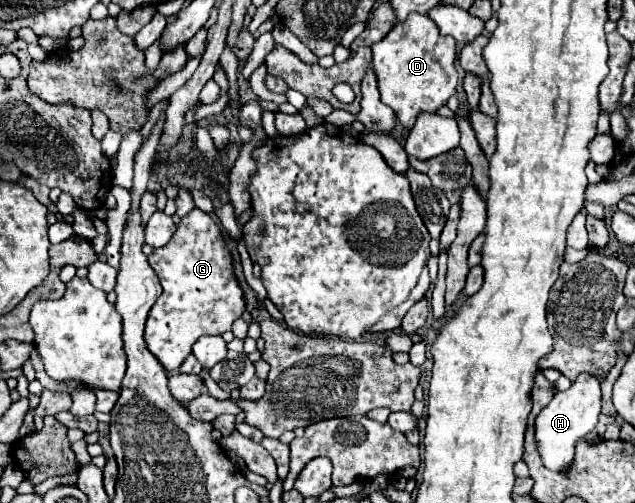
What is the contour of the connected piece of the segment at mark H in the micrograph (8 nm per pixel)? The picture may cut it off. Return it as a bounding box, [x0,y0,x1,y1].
[535,374,601,472]

